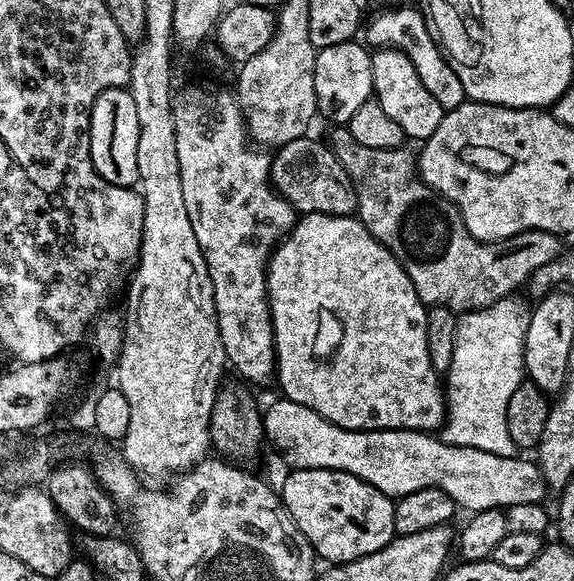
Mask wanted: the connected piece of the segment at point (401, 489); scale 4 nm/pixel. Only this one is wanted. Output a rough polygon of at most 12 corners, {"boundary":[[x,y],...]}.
{"boundary":[[277,397],[290,470],[392,499],[439,488],[469,513],[543,503],[538,464],[417,430],[345,430]]}

